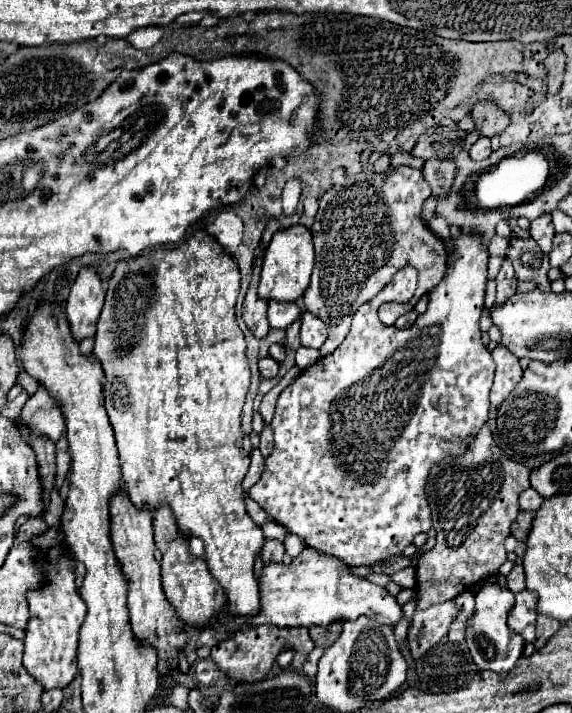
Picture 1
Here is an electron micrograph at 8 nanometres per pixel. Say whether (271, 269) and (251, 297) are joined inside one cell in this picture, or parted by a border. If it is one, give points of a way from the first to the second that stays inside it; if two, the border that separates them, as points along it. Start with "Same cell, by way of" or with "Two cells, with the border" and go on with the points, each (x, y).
Two cells, with the border (263, 255), (257, 293), (262, 300), (267, 301)

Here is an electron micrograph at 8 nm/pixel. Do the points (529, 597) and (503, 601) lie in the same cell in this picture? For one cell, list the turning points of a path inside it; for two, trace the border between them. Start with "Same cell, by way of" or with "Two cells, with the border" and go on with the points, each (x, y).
Two cells, with the border (515, 595), (515, 604), (512, 608), (512, 611), (510, 612), (510, 615), (508, 616), (507, 625), (512, 632), (519, 634), (527, 643)

